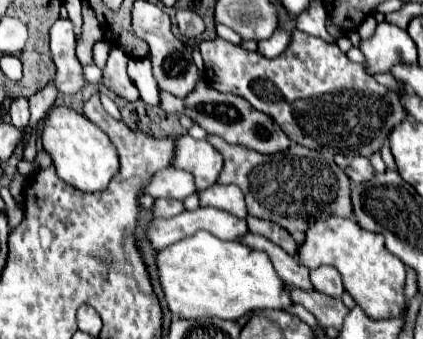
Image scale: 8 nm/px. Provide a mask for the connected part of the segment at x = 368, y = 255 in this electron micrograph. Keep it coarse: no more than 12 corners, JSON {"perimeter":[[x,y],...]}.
{"perimeter":[[353,219],[309,225],[297,263],[341,273],[375,321],[405,309],[405,265]]}

